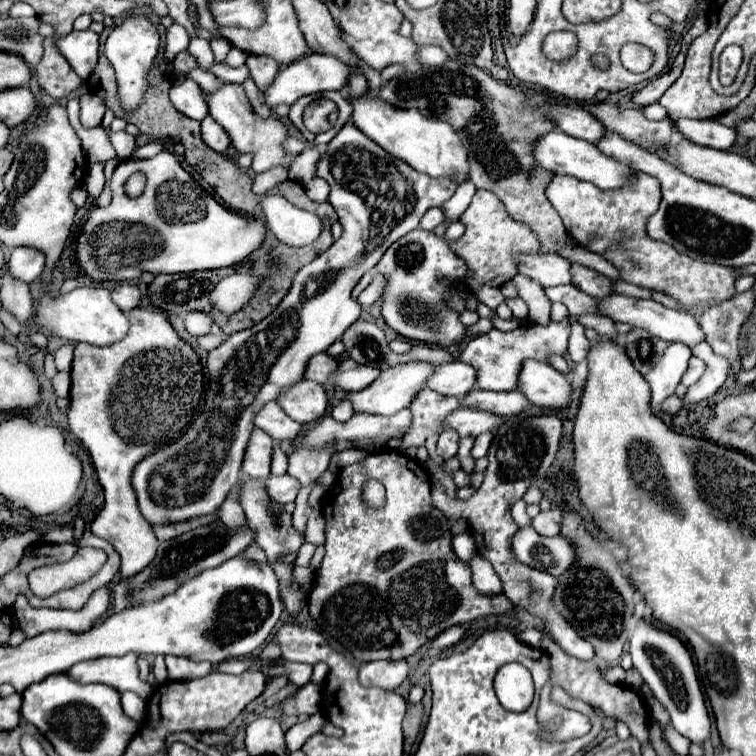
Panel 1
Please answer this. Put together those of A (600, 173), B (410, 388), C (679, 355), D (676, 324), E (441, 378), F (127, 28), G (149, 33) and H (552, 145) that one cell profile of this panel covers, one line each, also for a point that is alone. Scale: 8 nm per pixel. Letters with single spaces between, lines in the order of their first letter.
A H
B
C
D
E
F G

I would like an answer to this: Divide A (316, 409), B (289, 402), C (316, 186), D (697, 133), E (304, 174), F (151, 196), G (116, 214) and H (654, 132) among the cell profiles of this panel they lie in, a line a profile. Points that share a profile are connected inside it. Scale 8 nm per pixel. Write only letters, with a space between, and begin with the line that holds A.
A B
C
D
E
F G
H

